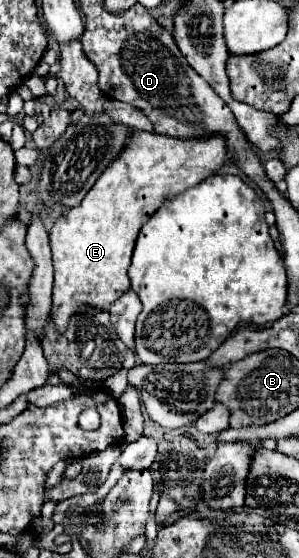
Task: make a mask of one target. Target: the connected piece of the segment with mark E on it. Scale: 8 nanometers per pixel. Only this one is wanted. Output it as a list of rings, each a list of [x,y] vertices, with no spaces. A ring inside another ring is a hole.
[[[147,131],[133,133],[121,157],[117,157],[117,161],[113,161],[109,169],[105,169],[105,173],[97,179],[89,195],[83,199],[83,203],[63,213],[55,221],[53,229],[49,231],[53,269],[55,269],[51,315],[57,327],[57,333],[65,333],[69,325],[69,317],[73,317],[79,311],[79,305],[93,305],[97,309],[109,311],[111,303],[115,303],[123,293],[131,289],[127,269],[131,263],[131,253],[133,253],[139,229],[165,203],[167,197],[183,193],[189,187],[195,187],[197,183],[213,175],[225,163],[225,159],[227,159],[227,149],[225,149],[225,137],[221,135],[211,139],[185,141],[185,139],[173,139],[173,137],[147,133]]]

